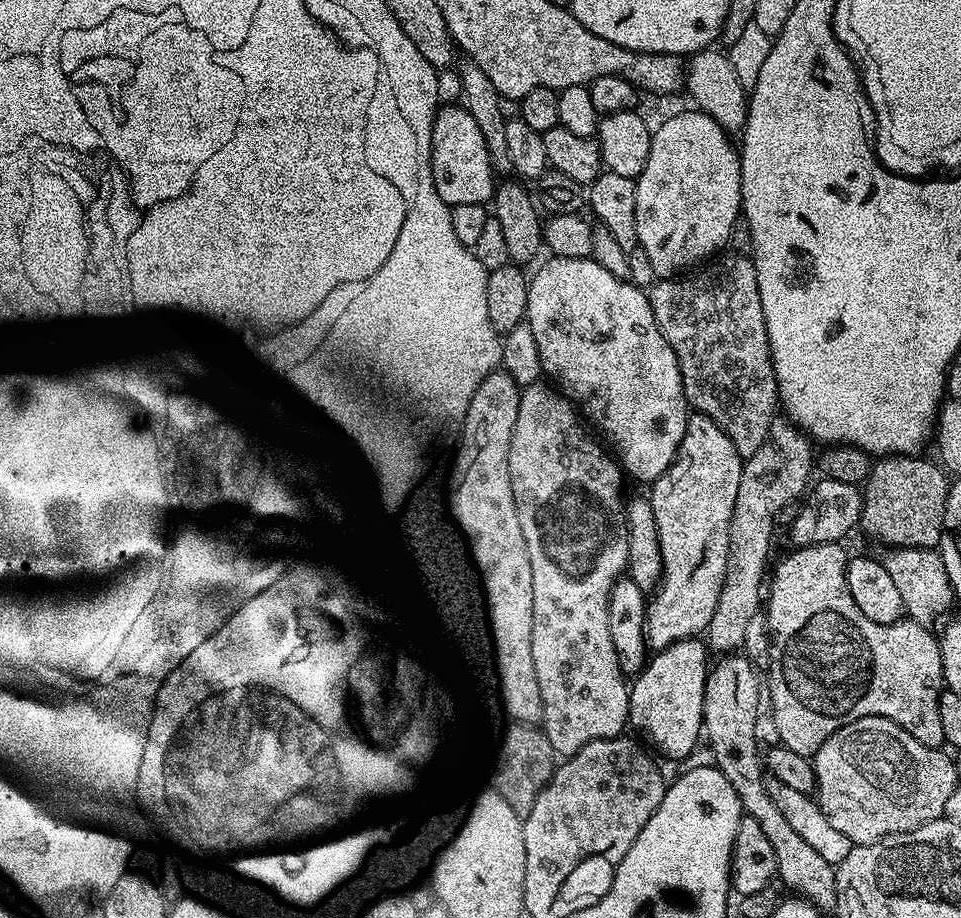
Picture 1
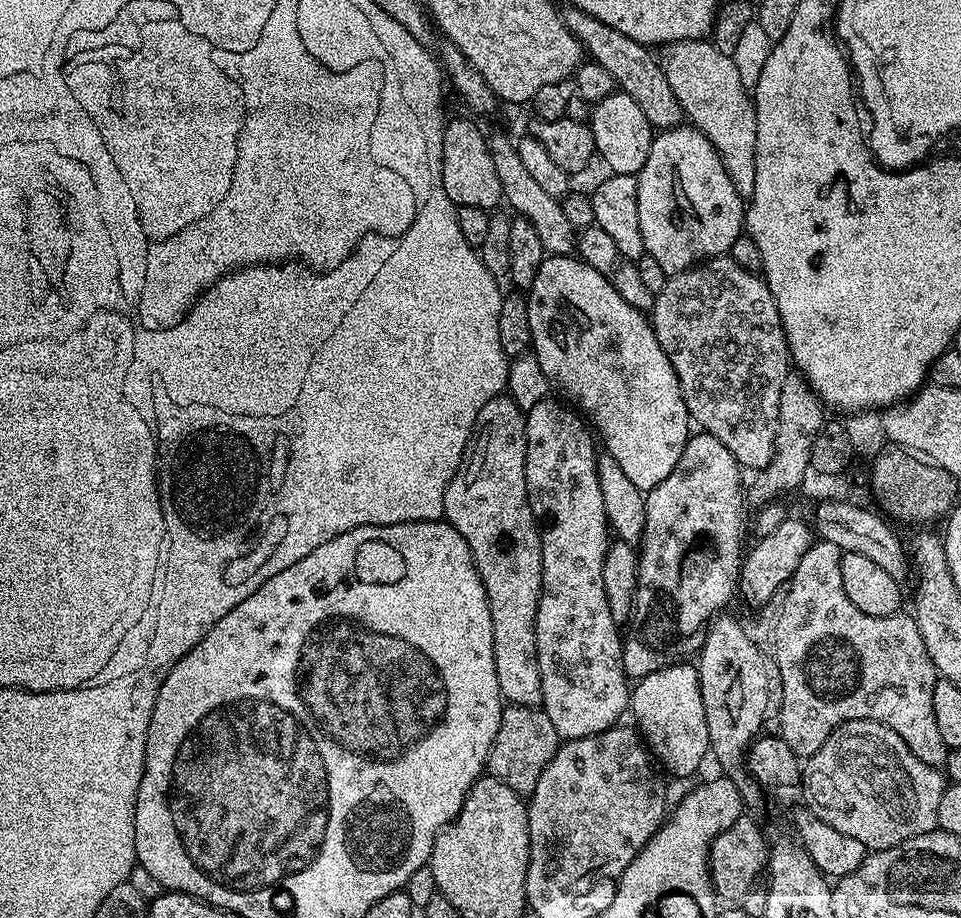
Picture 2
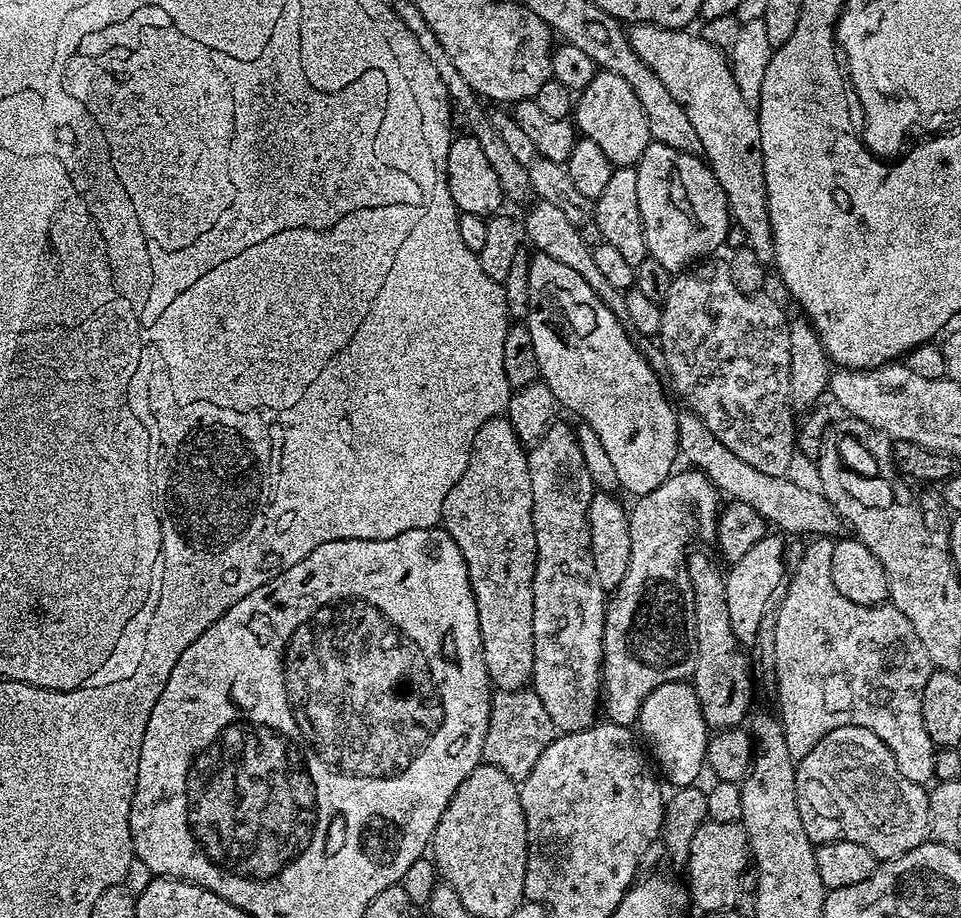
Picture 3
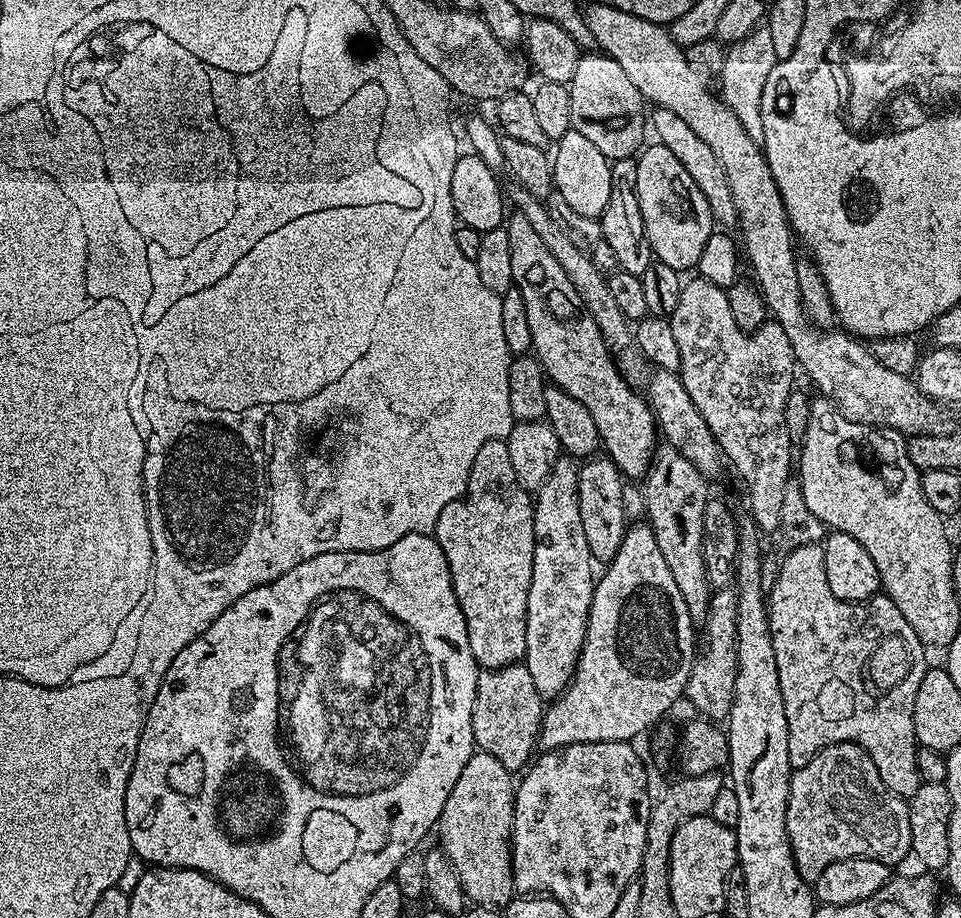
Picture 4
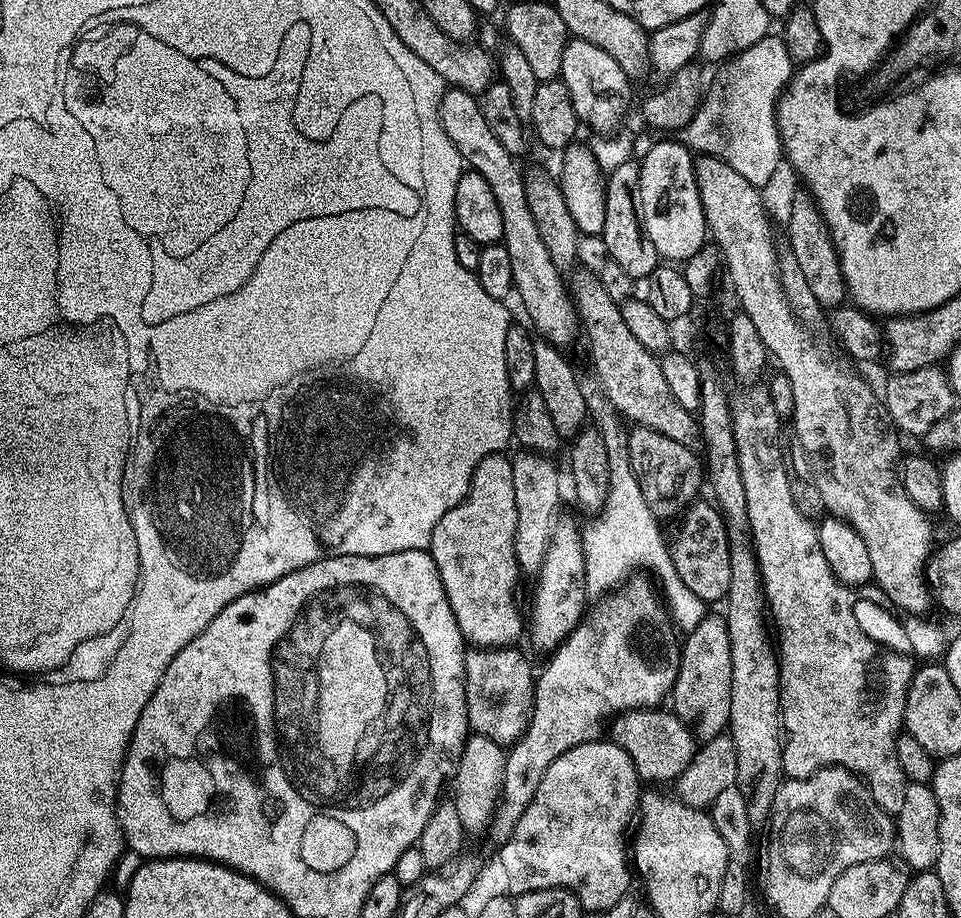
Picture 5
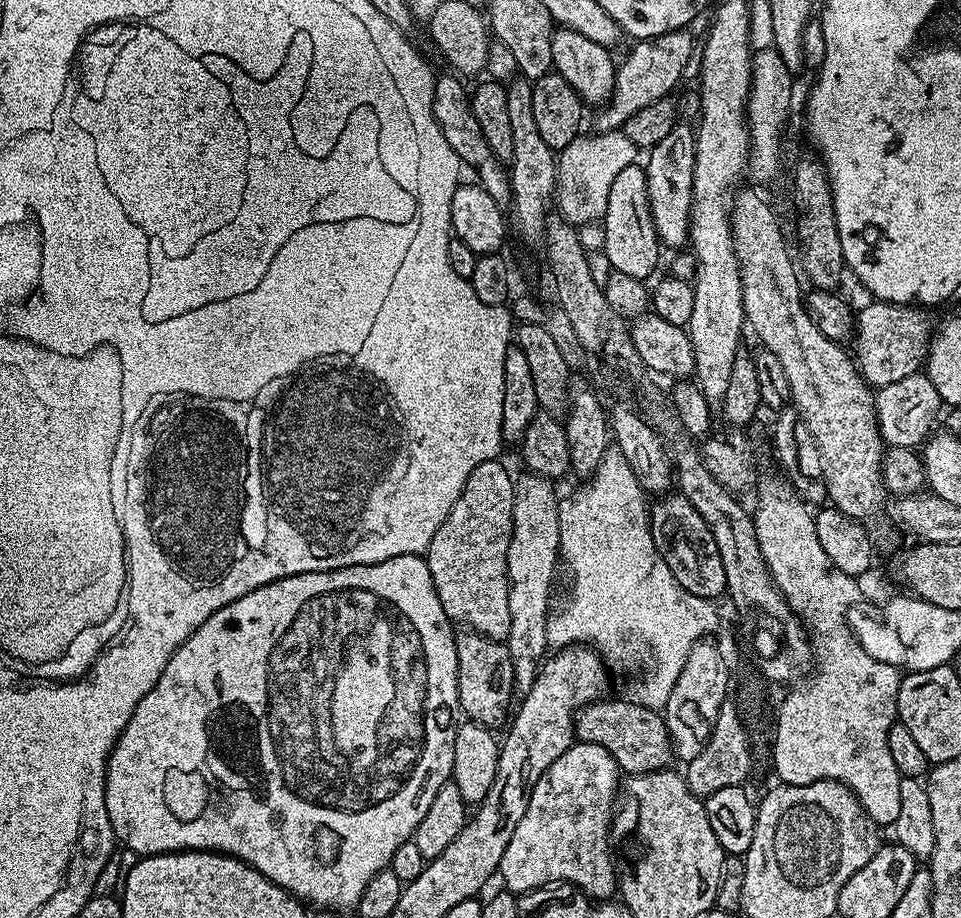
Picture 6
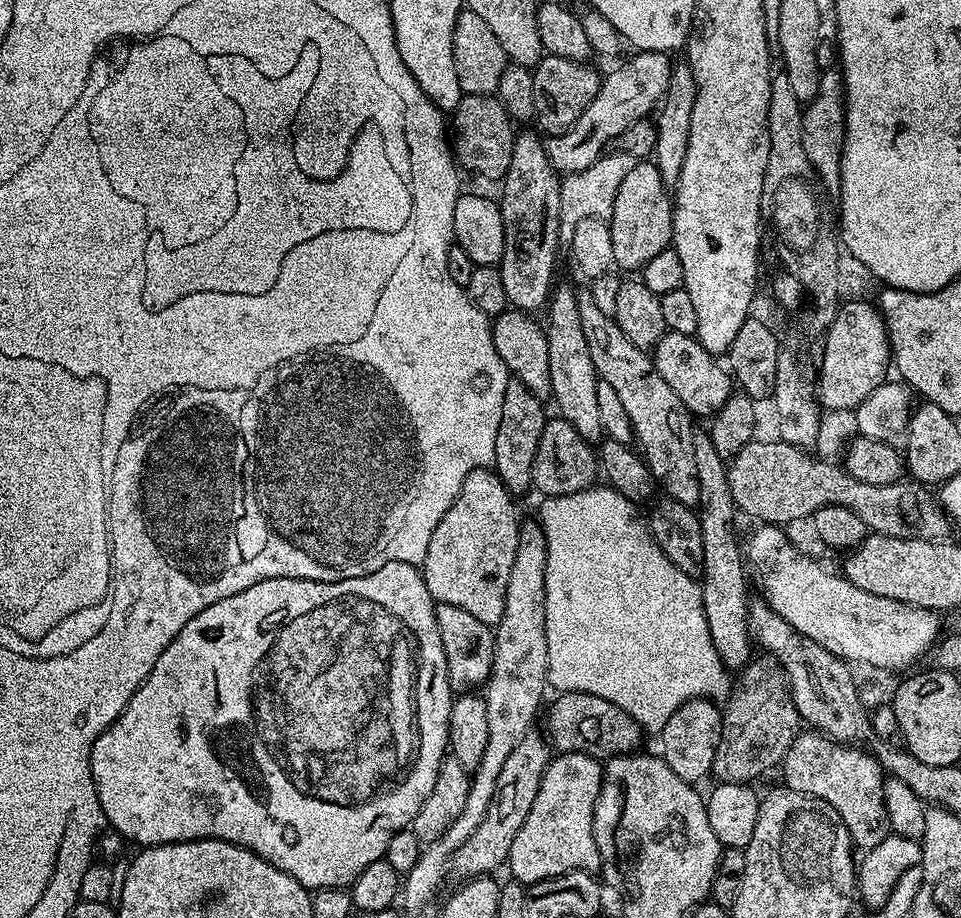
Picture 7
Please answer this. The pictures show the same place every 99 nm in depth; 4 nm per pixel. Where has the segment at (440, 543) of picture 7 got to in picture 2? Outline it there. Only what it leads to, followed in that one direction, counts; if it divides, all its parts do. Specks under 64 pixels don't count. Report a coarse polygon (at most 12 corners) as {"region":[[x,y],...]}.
{"region":[[490,398],[443,519],[486,590],[508,704],[544,702],[525,409]]}

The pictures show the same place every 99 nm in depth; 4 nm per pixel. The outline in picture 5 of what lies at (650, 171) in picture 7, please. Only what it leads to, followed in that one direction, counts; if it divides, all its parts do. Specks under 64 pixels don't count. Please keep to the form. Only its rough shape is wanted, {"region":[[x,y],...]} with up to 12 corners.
{"region":[[640,160],[606,176],[602,233],[608,259],[633,282],[658,255],[638,211]]}

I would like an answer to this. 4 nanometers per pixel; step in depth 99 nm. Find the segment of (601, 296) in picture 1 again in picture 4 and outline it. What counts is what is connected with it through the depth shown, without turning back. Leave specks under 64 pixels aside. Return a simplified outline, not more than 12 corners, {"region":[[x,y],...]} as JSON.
{"region":[[507,217],[513,285],[545,377],[590,410],[625,478],[658,447],[578,290]]}

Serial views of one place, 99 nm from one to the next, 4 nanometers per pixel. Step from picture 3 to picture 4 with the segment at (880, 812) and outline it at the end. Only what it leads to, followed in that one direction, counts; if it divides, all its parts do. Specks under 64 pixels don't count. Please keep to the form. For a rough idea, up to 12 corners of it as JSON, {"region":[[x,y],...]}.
{"region":[[826,746],[793,771],[786,834],[815,882],[839,860],[895,866],[908,800],[868,751]]}

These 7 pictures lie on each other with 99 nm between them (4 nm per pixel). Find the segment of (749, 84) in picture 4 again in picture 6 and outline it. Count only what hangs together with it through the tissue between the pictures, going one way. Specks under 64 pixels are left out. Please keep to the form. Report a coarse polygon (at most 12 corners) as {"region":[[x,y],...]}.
{"region":[[774,50],[752,58],[747,171],[780,166],[784,104],[794,73]]}

